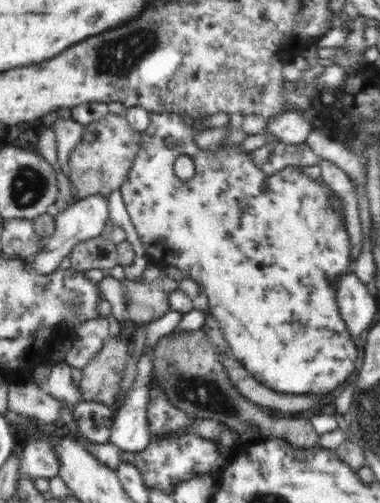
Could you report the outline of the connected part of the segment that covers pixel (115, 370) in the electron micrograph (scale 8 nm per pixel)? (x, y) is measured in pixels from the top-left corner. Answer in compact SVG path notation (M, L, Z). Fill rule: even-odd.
M128 335L112 337L82 368L79 381L84 401L96 401L114 408L126 360L131 352Z

